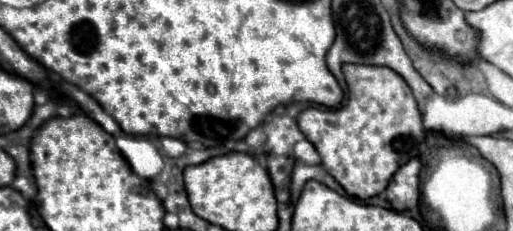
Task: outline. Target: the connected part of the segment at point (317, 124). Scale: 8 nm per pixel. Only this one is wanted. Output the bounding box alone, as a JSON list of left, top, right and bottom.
[298,65,424,199]

